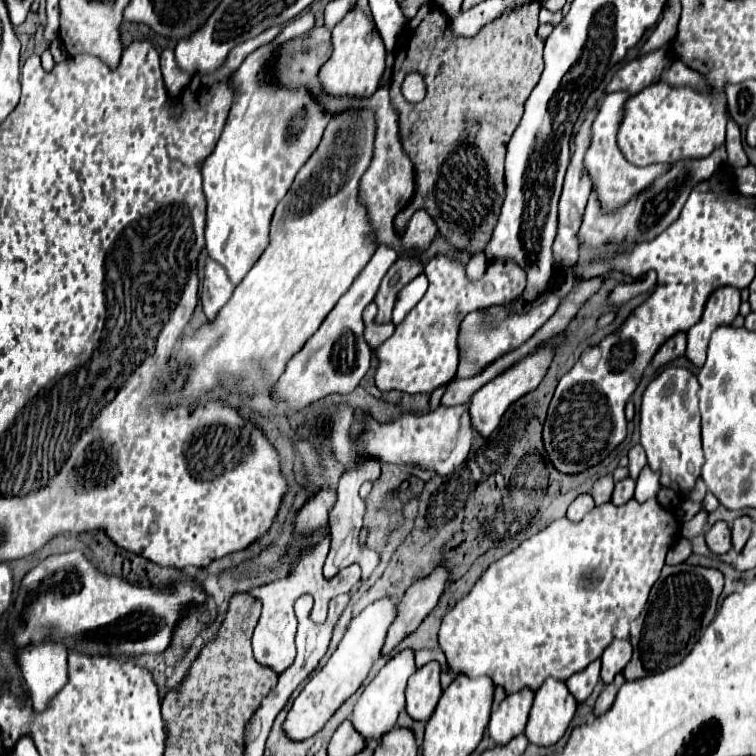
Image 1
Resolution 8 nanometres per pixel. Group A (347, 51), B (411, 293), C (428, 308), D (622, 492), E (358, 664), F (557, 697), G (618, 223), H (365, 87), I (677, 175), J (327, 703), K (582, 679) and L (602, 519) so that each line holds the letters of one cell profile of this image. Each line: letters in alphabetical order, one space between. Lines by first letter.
A H
B
C
D
E J
F
G I
K
L

